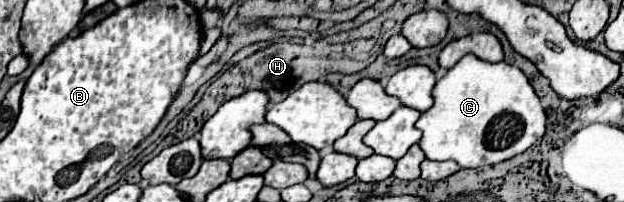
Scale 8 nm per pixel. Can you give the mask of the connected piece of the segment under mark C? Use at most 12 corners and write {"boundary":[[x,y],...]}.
{"boundary":[[469,53],[417,121],[427,159],[477,169],[545,135],[527,75]]}

